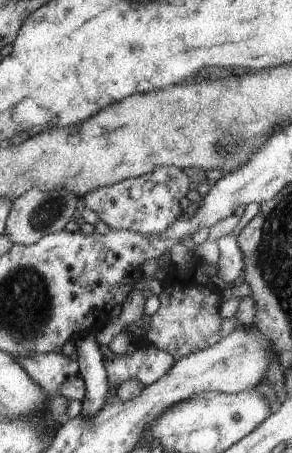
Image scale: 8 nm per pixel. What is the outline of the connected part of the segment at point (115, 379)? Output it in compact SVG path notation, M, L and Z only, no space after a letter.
M151 345L137 349L130 356L115 355L105 360L104 365L111 386L120 385L127 379L135 379L147 386L163 378L175 363L171 354Z

